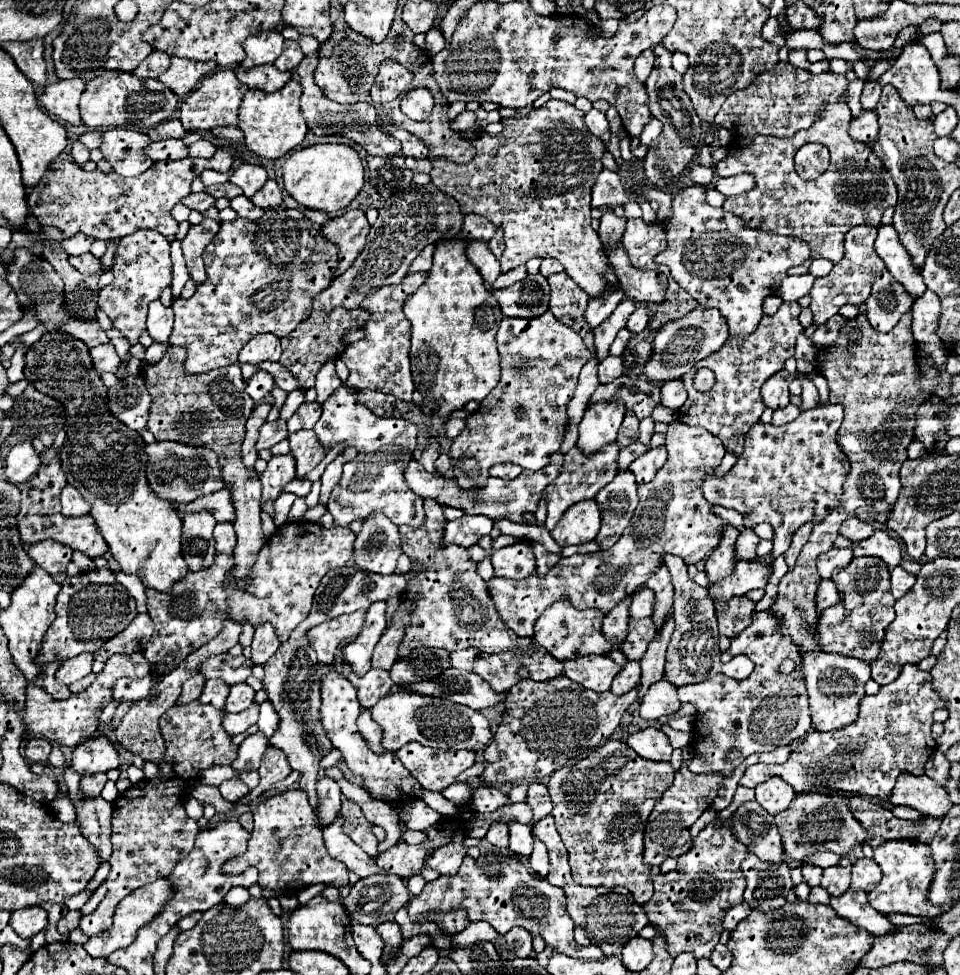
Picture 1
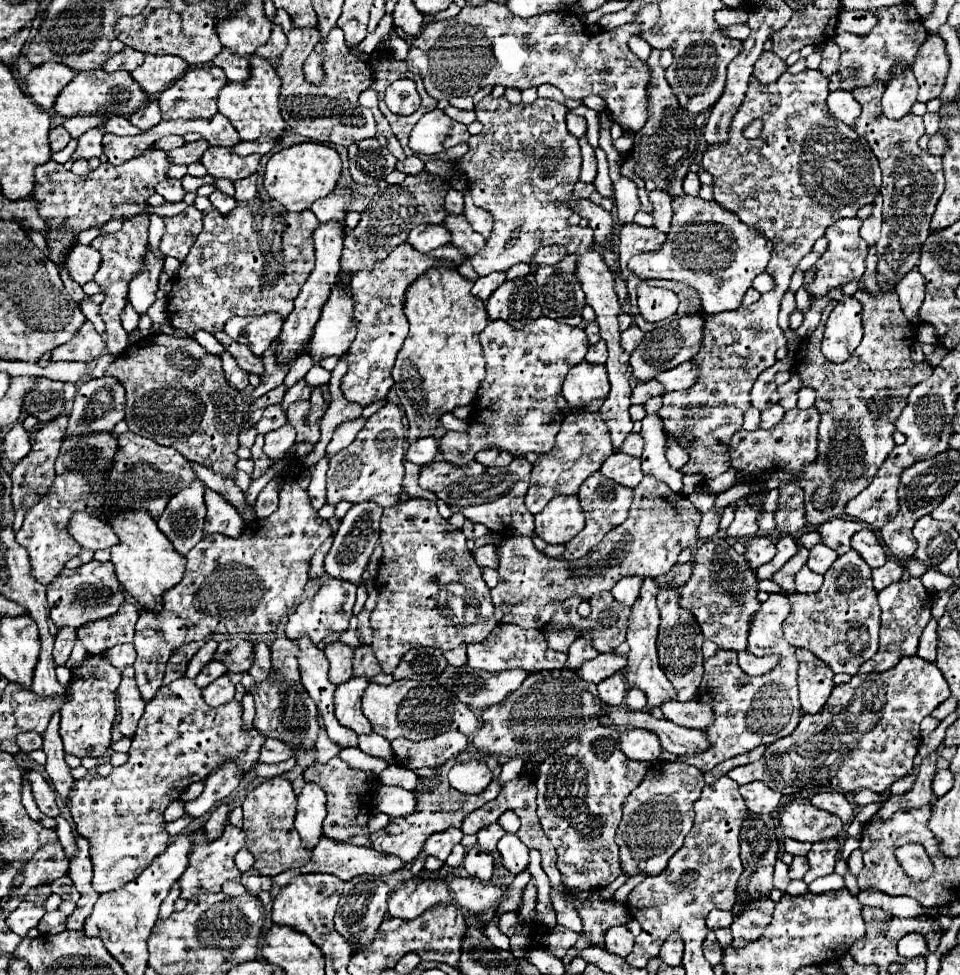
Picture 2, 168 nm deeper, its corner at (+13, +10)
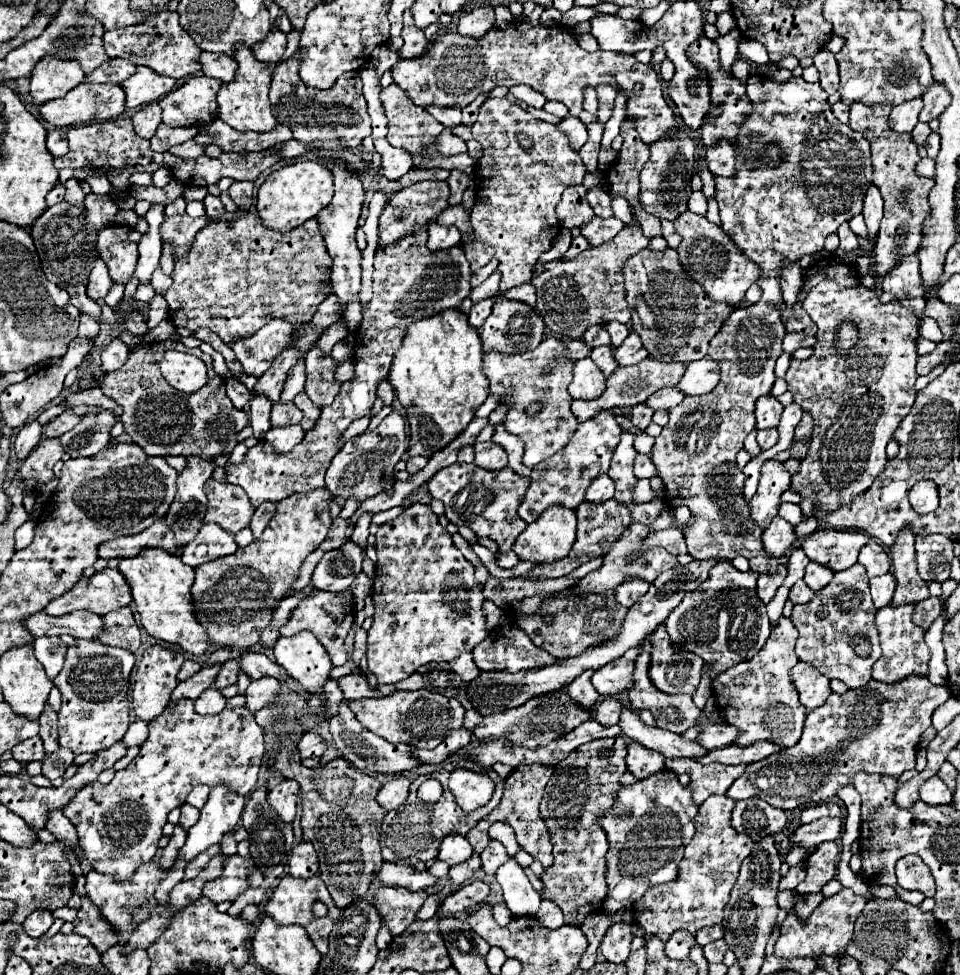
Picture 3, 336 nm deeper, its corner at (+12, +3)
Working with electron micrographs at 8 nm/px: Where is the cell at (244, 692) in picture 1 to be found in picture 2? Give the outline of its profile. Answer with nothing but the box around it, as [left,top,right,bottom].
[203,675,235,707]

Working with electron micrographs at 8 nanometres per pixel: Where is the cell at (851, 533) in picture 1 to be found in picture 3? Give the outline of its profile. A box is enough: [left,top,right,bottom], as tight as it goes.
[802,530,870,572]

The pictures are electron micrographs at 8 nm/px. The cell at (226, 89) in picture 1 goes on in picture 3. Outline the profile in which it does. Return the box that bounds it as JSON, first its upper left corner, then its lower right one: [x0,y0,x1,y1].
[158,76,220,126]

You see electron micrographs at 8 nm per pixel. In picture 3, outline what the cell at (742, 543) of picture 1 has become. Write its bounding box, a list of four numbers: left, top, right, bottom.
[750,458,792,528]

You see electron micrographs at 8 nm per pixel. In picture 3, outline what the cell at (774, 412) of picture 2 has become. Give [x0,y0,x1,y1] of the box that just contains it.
[756,428,778,450]

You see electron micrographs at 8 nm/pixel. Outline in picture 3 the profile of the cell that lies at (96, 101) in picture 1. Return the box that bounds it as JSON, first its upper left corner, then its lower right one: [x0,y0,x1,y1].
[40,84,124,128]

